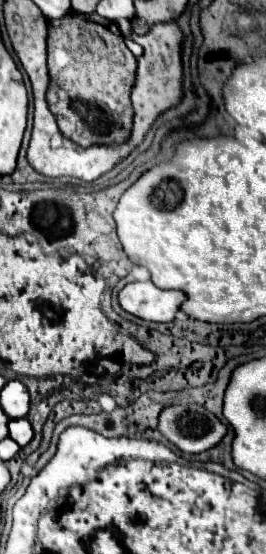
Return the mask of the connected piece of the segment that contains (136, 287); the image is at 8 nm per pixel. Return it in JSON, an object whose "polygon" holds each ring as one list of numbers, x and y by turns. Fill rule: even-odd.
{"polygon":[[150,280,126,284,118,302,124,312,148,322,172,322,186,296,178,290,160,290]]}

